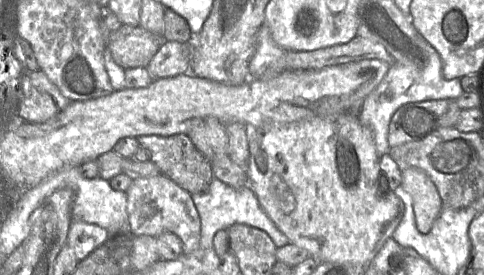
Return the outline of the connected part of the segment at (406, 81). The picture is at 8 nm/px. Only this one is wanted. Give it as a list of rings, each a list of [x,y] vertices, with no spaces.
[[[432,52],[428,64],[419,68],[404,65],[395,61],[379,85],[366,97],[359,111],[359,121],[368,127],[374,138],[377,154],[389,154],[388,128],[393,114],[403,105],[415,102],[453,99],[456,100],[464,93],[461,79],[446,80],[442,74],[442,60],[438,52]]]

